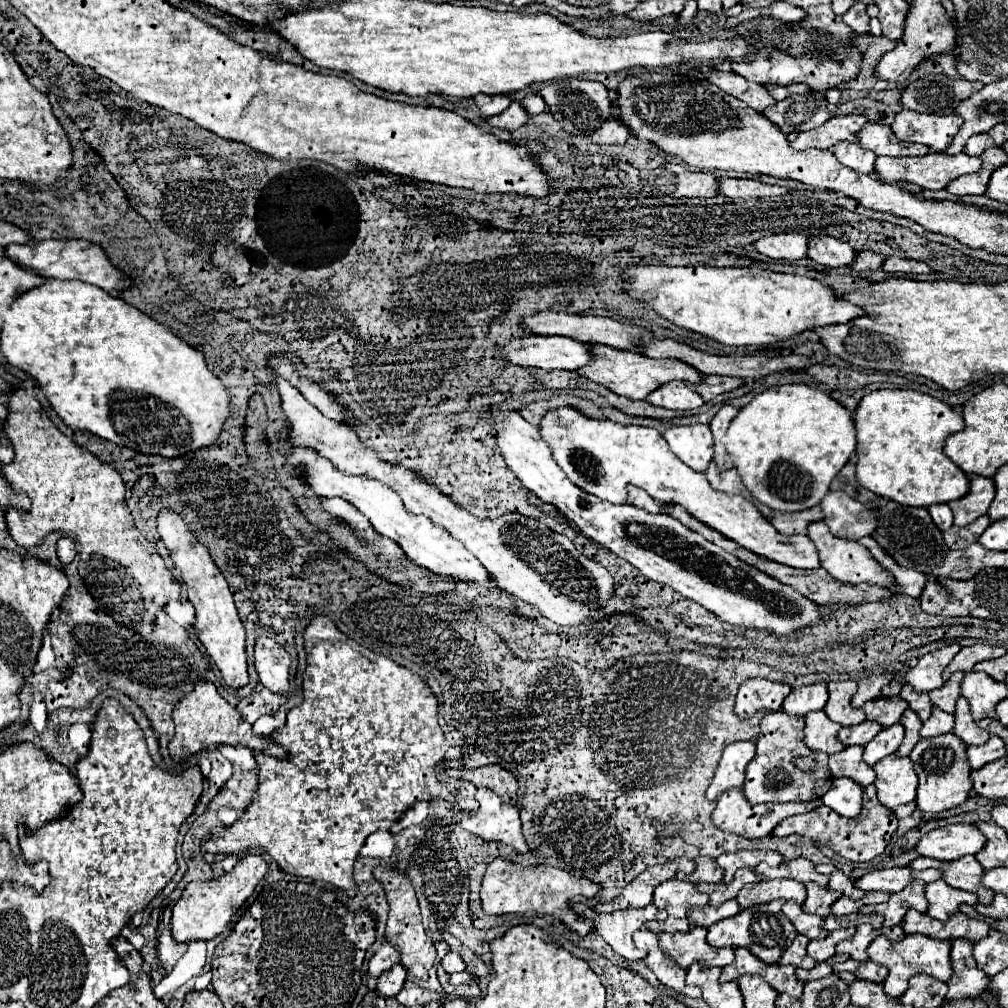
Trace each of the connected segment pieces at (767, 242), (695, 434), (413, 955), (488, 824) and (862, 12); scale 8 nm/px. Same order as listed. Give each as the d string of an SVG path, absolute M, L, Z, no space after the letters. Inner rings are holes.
M796 232L766 236L754 242L754 246L760 254L766 254L774 260L800 260L808 254L808 238Z
M708 424L670 426L662 432L662 438L668 442L670 450L696 472L704 472L712 460L714 442Z
M374 868L374 878L384 886L386 892L386 900L390 906L388 912L388 920L386 920L386 928L384 928L384 936L388 944L394 944L400 952L400 964L408 970L408 974L420 982L428 980L428 970L432 968L434 960L436 960L436 948L432 944L432 940L426 936L422 922L420 922L420 906L418 900L414 896L414 888L410 884L410 880L390 868Z
M478 788L476 800L480 804L480 810L474 818L462 820L462 828L484 840L514 846L520 854L526 854L528 846L522 836L522 830L520 830L518 808L504 804L488 788Z
M856 2L846 14L844 14L844 22L858 34L868 34L870 28L868 28L868 22L870 22L870 16L866 14L866 4L862 2Z

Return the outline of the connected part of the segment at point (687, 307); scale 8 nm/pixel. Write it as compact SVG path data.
M630 266L626 278L624 290L648 302L672 324L730 346L772 344L794 338L804 330L844 324L864 314L860 306L836 296L834 288L820 280L760 268Z

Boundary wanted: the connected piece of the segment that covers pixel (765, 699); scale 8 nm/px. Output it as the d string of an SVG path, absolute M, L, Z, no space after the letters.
M750 678L742 682L736 696L734 712L738 718L748 718L760 710L780 710L784 698L790 694L790 686L770 682L764 678Z

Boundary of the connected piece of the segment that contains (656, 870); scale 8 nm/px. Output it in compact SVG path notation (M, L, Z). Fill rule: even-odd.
M670 860L658 866L648 868L640 876L636 876L622 892L622 896L616 900L618 908L644 908L652 902L652 892L658 884L672 880L676 872L680 870L680 860Z

